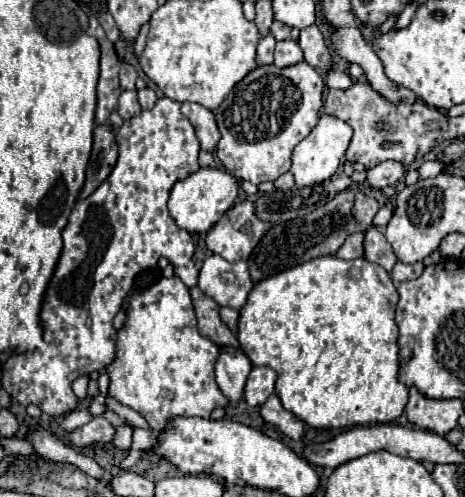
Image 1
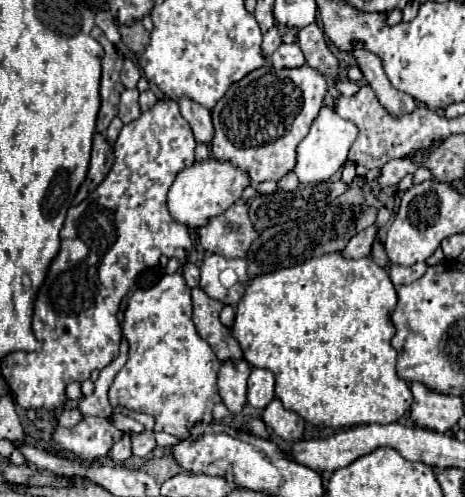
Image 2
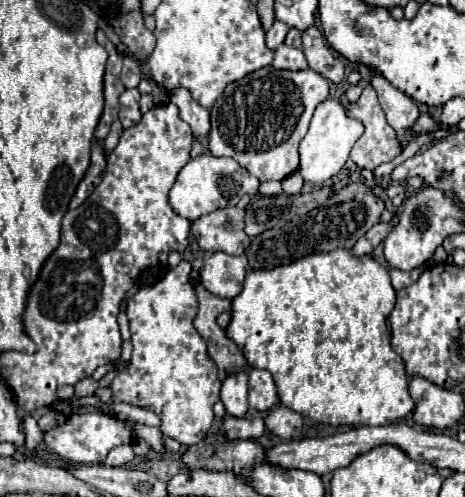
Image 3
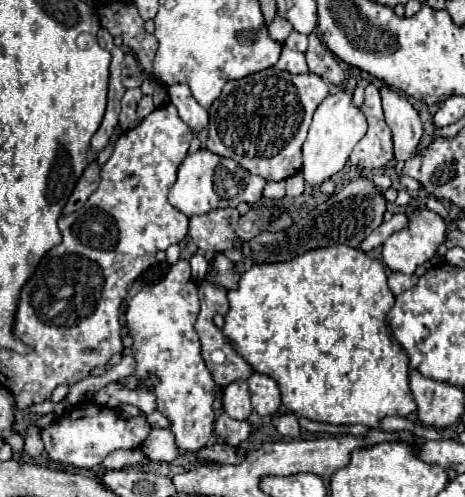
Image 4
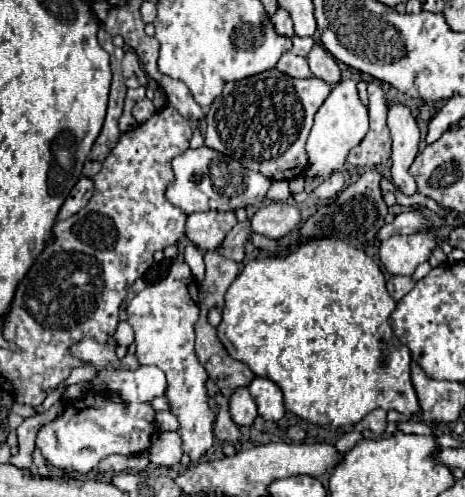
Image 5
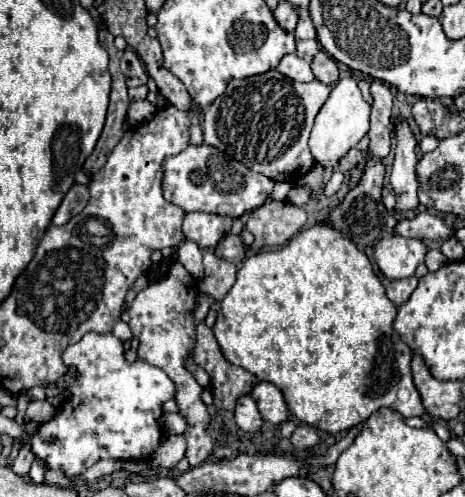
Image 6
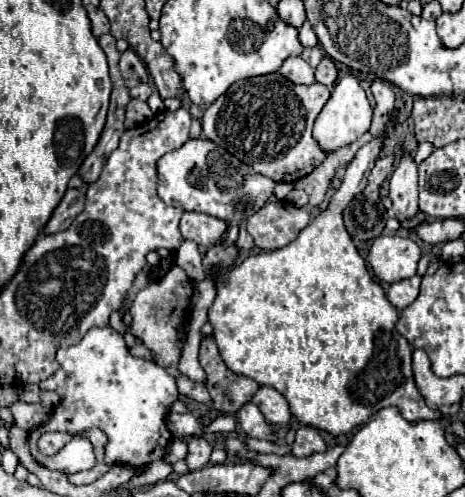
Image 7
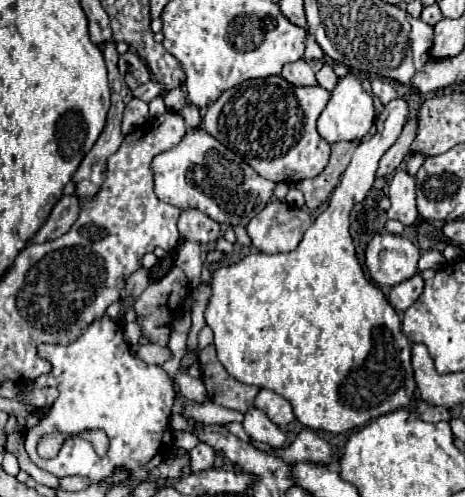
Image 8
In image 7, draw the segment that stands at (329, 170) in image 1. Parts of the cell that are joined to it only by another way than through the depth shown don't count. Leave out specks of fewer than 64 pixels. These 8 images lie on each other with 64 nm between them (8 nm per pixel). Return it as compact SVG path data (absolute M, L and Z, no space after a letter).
M346 74L346 76L340 76L340 80L336 82L336 86L332 90L330 100L326 102L326 106L318 114L318 118L314 122L312 136L320 144L322 152L332 154L342 146L356 142L364 132L368 132L370 120L372 120L372 106L366 98L366 92L362 90L362 86L358 84L358 80L352 74Z

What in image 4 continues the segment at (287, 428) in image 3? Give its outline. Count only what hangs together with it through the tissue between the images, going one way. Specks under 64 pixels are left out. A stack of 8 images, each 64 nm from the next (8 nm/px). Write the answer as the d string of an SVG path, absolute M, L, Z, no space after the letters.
M282 414L272 418L272 426L276 428L278 434L288 436L288 438L300 438L300 424L294 414Z

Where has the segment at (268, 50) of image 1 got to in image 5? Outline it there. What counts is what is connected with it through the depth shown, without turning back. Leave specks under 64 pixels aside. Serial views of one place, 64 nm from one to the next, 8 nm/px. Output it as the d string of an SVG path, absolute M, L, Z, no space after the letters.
M278 8L276 14L274 14L270 20L272 20L272 24L274 24L274 28L276 28L276 32L278 32L280 36L290 38L290 36L294 34L294 30L292 30L292 20L290 20L290 16L288 16L286 10Z

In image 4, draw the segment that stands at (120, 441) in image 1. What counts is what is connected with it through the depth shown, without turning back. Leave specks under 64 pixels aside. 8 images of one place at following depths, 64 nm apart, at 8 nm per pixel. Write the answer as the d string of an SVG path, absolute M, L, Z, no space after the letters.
M116 450L104 458L104 468L106 470L122 470L126 466L140 464L142 460L144 460L142 450Z

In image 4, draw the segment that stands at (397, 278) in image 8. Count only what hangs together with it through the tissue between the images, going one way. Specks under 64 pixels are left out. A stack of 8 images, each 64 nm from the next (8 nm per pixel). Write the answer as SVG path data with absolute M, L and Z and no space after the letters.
M418 206L418 208L416 208L414 212L410 212L408 216L410 216L410 218L408 218L408 224L406 224L400 232L394 232L394 234L382 244L382 260L384 260L384 264L386 264L390 270L394 270L394 272L414 274L416 266L428 262L428 260L436 254L438 246L440 246L440 244L444 242L444 238L446 238L448 224L446 224L446 220L444 220L440 214L432 212L432 210L426 208L426 206Z

